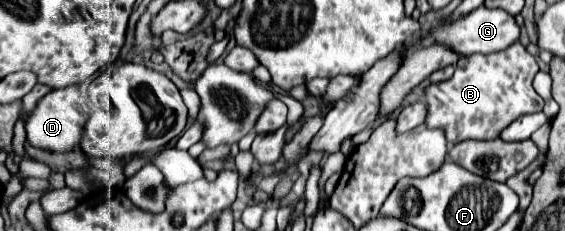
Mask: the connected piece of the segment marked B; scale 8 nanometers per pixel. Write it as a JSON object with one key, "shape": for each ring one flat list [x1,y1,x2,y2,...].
{"shape":[[515,42,513,46,509,46,503,52,495,52,495,54,487,54,487,56,483,56,483,54,461,56,461,60,457,62,455,74,449,80,439,82,439,84,429,84,425,88,425,102,427,102,425,124,429,128,441,128,447,136,447,142,451,142,451,144,471,140,471,138,475,138,475,140,499,138,499,132,503,132,519,116,543,110,545,100,531,86,537,70,539,70,539,66,537,66,535,58,525,50,525,46,521,42]]}

